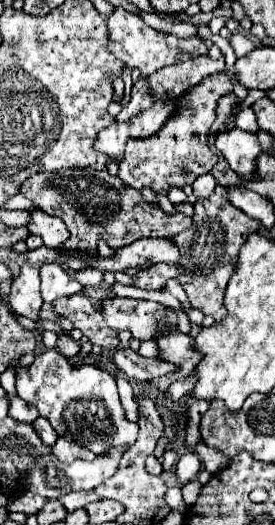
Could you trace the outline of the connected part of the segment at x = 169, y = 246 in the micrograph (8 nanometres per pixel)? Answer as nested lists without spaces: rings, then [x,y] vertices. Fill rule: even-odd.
[[[137,239],[131,245],[123,247],[119,255],[111,261],[103,259],[87,259],[89,267],[101,269],[101,271],[127,271],[127,269],[139,269],[147,263],[179,263],[181,261],[181,249],[173,239]]]

